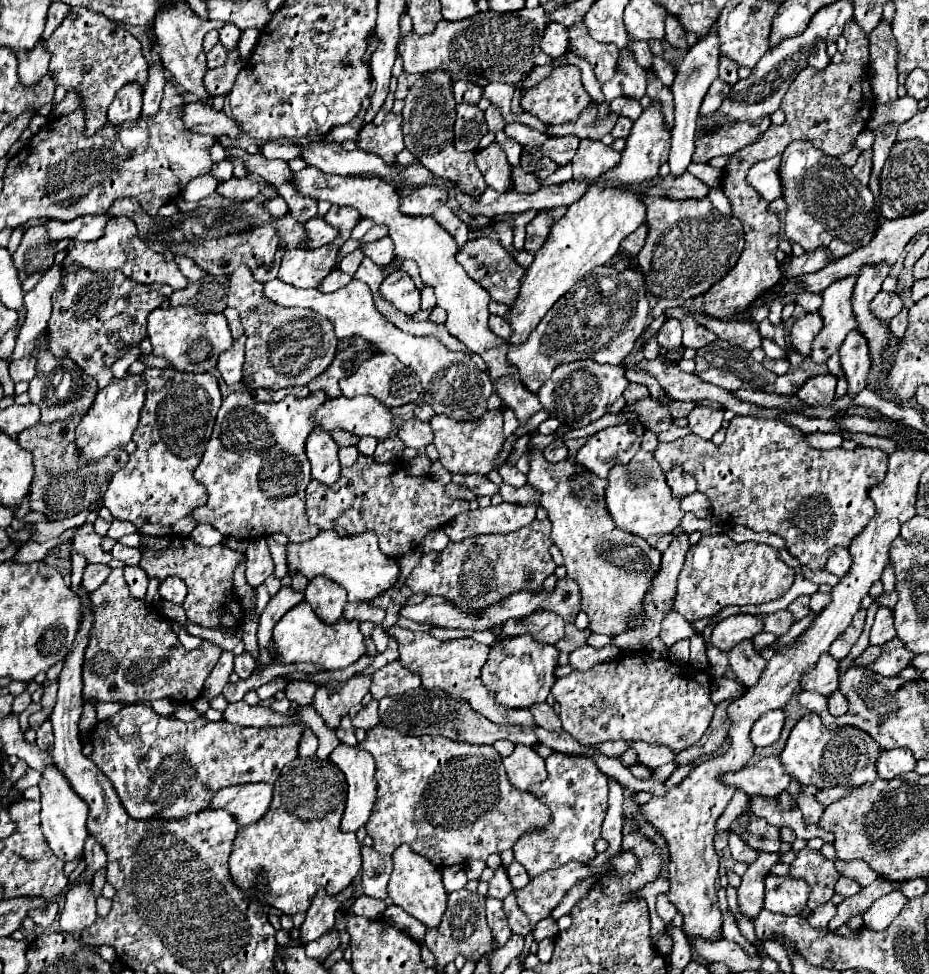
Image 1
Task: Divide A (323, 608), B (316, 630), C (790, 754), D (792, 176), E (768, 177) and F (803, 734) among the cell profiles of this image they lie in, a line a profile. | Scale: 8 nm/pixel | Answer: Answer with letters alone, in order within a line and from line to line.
A
B
C F
D
E

